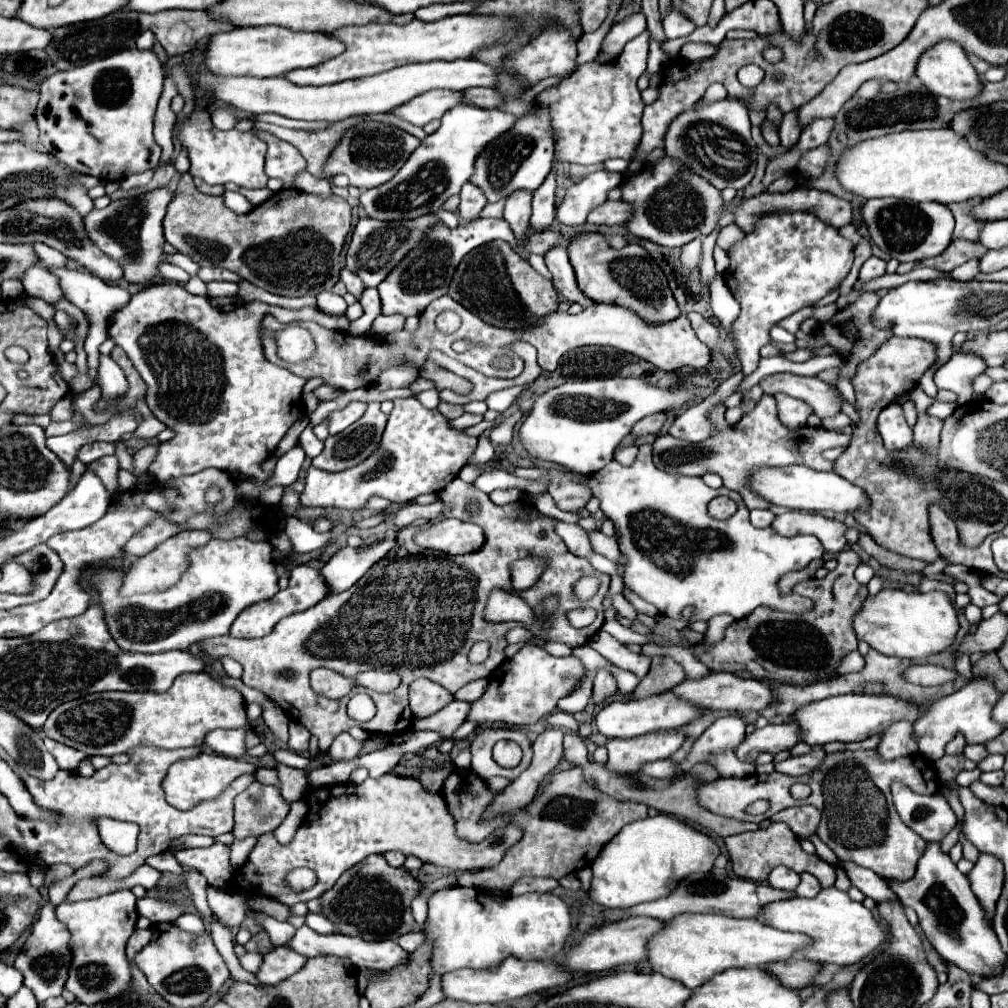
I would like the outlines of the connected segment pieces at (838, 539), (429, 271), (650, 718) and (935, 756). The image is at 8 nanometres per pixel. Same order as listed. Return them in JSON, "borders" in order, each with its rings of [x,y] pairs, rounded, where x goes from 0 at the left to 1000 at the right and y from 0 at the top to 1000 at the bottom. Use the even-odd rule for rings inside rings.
{"borders":[[[[780,508],[770,512],[770,516],[766,518],[766,524],[770,528],[774,528],[776,532],[790,532],[790,530],[808,530],[813,534],[815,542],[821,548],[835,548],[837,542],[841,540],[841,536],[837,534],[841,522],[827,516],[827,514],[819,514],[815,510],[808,510],[808,508]]],[[[474,216],[454,226],[427,226],[425,234],[385,272],[385,276],[377,282],[377,298],[379,298],[379,312],[399,312],[399,313],[415,313],[429,298],[440,294],[444,290],[448,272],[456,262],[458,254],[466,248],[488,240],[488,238],[502,238],[506,244],[512,242],[512,236],[502,218],[490,216]]],[[[653,688],[653,690],[643,690],[637,694],[623,694],[623,696],[607,696],[597,700],[597,704],[591,708],[591,722],[601,730],[601,732],[619,732],[615,728],[635,730],[641,726],[649,724],[669,724],[677,722],[683,716],[687,716],[690,710],[694,710],[696,704],[688,702],[687,698],[667,690],[667,688]]],[[[964,673],[956,683],[952,683],[946,688],[940,688],[937,692],[933,692],[931,696],[927,696],[921,706],[909,714],[907,718],[907,728],[911,734],[911,742],[913,748],[917,752],[921,752],[923,756],[929,756],[937,750],[937,742],[938,738],[950,728],[954,726],[958,730],[959,738],[978,738],[982,734],[986,734],[996,722],[984,714],[984,702],[986,698],[994,692],[994,687],[988,685],[988,679],[984,675],[978,673]]]]}

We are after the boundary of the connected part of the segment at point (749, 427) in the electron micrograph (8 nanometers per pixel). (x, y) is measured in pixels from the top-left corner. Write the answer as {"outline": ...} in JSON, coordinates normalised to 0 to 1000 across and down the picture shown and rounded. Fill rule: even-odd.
{"outline":[[[758,391],[750,405],[740,411],[732,421],[724,423],[718,417],[718,403],[707,405],[702,410],[702,415],[708,423],[714,425],[714,429],[708,435],[702,435],[694,440],[685,440],[679,437],[671,437],[665,431],[651,433],[647,440],[649,448],[649,460],[655,466],[661,466],[663,470],[679,470],[679,472],[698,472],[700,468],[710,468],[718,482],[722,486],[730,486],[736,490],[738,500],[742,506],[750,504],[762,504],[764,500],[756,494],[752,494],[740,474],[744,470],[744,464],[748,462],[780,462],[780,460],[800,460],[808,466],[823,466],[823,456],[815,454],[815,448],[821,444],[831,444],[831,442],[843,442],[845,433],[835,431],[835,429],[823,429],[819,425],[794,425],[794,427],[784,427],[780,425],[772,413],[770,413],[770,397],[768,393]]]}

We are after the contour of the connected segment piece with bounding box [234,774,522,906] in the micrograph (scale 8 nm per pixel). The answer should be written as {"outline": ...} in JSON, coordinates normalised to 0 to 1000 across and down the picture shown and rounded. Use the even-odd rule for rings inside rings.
{"outline":[[[381,768],[377,772],[363,772],[357,778],[339,778],[329,782],[313,782],[304,790],[310,796],[310,804],[302,817],[296,819],[292,831],[286,837],[278,837],[270,825],[260,827],[256,837],[248,845],[238,867],[232,871],[236,883],[260,885],[284,899],[317,891],[319,885],[331,879],[331,875],[349,859],[359,855],[367,847],[399,845],[401,849],[413,849],[421,857],[433,857],[446,863],[476,863],[494,857],[500,845],[512,837],[518,829],[514,819],[502,819],[492,823],[480,835],[468,837],[452,827],[450,812],[440,806],[440,794],[437,788],[425,788],[411,772],[399,772]],[[296,859],[313,865],[315,875],[302,885],[288,885],[280,875],[284,867]]]}

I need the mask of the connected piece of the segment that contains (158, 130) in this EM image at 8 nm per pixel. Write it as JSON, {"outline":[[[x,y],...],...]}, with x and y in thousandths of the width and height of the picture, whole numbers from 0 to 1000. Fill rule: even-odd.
{"outline":[[[169,77],[163,79],[163,91],[159,95],[157,107],[155,107],[155,117],[153,117],[153,139],[157,141],[157,145],[161,147],[161,155],[157,161],[157,167],[161,167],[169,155],[171,155],[171,129],[175,123],[175,113],[169,109],[169,99],[177,93],[173,81]]]}

